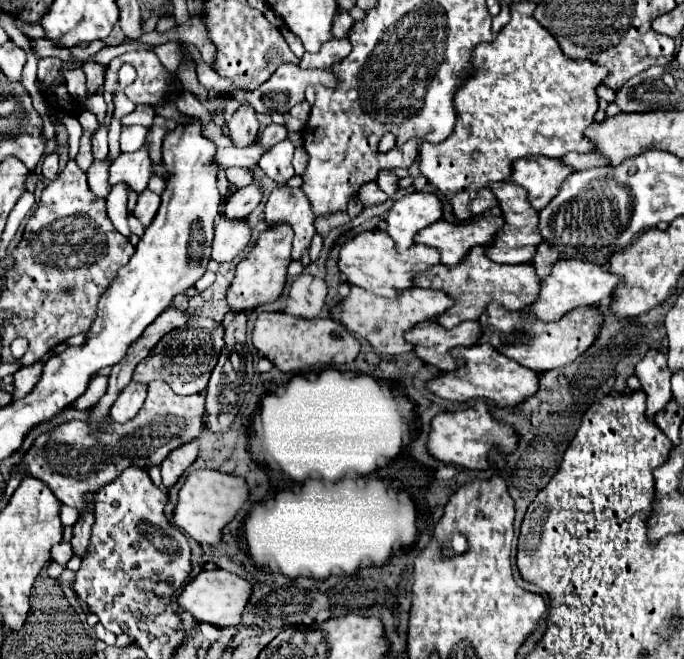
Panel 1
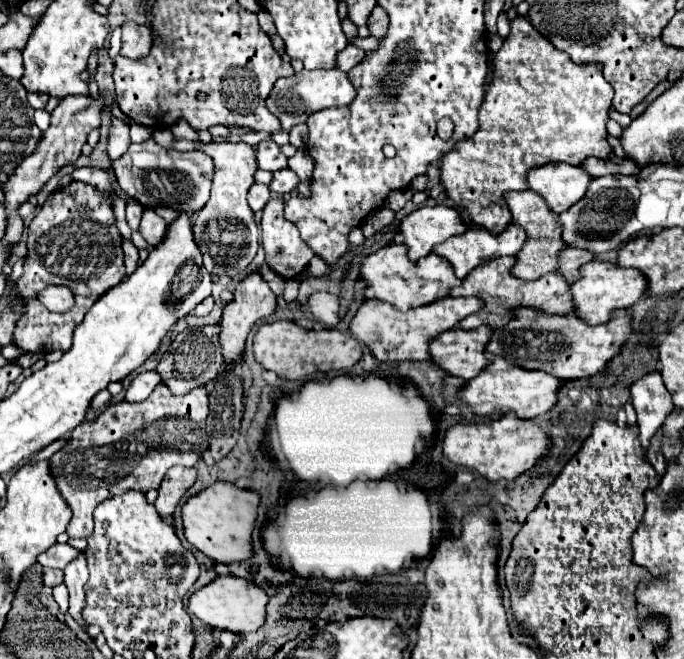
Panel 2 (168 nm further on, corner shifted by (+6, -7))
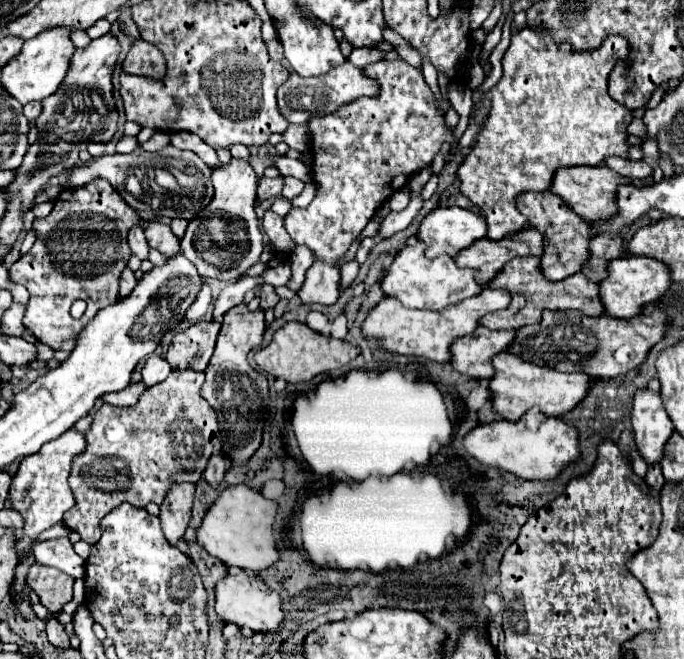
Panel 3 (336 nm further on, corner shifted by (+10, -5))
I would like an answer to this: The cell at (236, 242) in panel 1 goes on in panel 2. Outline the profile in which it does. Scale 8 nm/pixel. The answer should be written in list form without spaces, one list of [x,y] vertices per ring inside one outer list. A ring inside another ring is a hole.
[[[185,121],[170,127],[176,139],[187,139],[196,143],[196,150],[208,154],[214,160],[214,182],[212,182],[212,196],[208,204],[192,216],[192,232],[194,242],[198,244],[204,268],[212,276],[238,276],[244,274],[250,266],[252,258],[258,252],[258,226],[254,222],[254,212],[248,206],[246,194],[254,184],[256,166],[256,150],[250,144],[210,144],[200,145],[196,131]]]

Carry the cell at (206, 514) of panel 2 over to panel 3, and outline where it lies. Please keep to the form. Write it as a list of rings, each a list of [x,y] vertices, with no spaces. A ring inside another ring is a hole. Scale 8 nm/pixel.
[[[244,484],[228,486],[226,490],[220,492],[216,502],[204,514],[202,524],[196,528],[196,540],[208,554],[222,560],[224,564],[256,572],[268,568],[278,560],[272,536],[274,516],[276,516],[274,500],[266,500],[264,496],[260,496],[260,492]]]

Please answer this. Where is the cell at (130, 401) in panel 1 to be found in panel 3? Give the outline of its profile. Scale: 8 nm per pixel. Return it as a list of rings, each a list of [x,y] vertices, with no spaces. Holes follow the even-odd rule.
[[[150,356],[150,358],[146,360],[146,364],[142,366],[142,382],[144,382],[146,386],[158,384],[158,382],[162,382],[170,372],[172,372],[172,366],[170,366],[164,358],[160,358],[160,356]]]

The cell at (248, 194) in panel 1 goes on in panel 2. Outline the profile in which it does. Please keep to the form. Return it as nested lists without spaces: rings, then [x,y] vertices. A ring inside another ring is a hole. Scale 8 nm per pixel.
[[[254,184],[250,188],[250,196],[248,196],[248,202],[250,202],[250,208],[254,212],[262,210],[270,200],[270,188],[266,184]]]

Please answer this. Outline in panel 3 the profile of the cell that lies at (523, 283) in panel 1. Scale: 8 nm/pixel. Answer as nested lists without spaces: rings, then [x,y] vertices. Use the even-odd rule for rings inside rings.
[[[518,256],[506,262],[506,268],[502,268],[494,282],[482,286],[483,289],[493,288],[508,290],[510,294],[510,306],[506,310],[498,310],[494,314],[486,314],[480,318],[480,324],[490,330],[516,330],[526,324],[536,324],[542,318],[542,310],[580,310],[588,316],[600,316],[604,314],[604,308],[598,300],[598,284],[588,282],[584,274],[572,274],[570,278],[564,278],[560,282],[546,280],[538,270],[538,256]]]

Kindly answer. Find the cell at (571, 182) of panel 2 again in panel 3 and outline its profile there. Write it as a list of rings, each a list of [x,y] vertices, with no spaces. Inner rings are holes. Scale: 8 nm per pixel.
[[[572,166],[562,168],[554,174],[554,182],[550,184],[550,192],[558,194],[582,220],[596,220],[596,218],[610,218],[616,212],[616,188],[620,184],[634,184],[642,186],[642,180],[630,180],[614,170],[606,170],[606,166]]]

